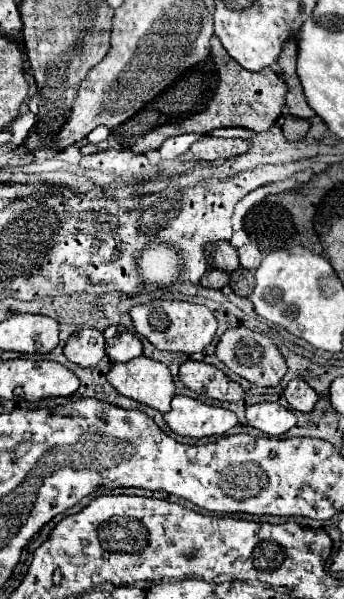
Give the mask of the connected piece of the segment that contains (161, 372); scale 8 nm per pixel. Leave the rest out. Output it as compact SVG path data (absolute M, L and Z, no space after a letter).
M139 356L127 364L113 364L107 380L127 398L143 402L159 412L171 410L175 384L169 368L163 362Z

